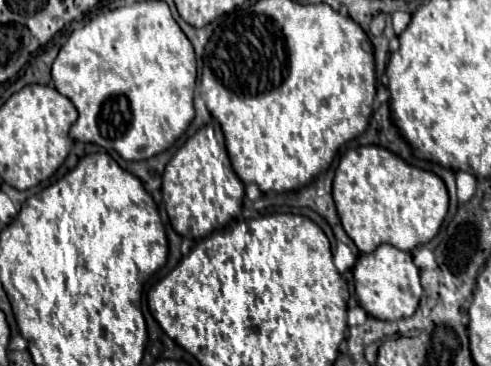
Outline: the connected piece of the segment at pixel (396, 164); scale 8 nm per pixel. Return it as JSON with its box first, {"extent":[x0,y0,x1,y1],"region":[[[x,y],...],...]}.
{"extent":[333,145,447,253],"region":[[[365,145],[349,149],[335,171],[333,199],[345,233],[361,253],[373,253],[379,245],[389,243],[401,251],[429,243],[447,215],[447,187],[431,171],[405,163],[397,153]]]}

